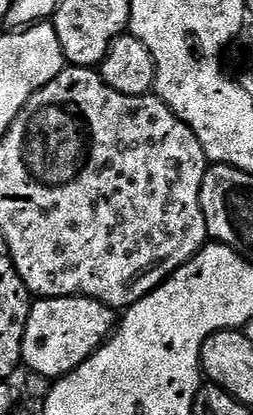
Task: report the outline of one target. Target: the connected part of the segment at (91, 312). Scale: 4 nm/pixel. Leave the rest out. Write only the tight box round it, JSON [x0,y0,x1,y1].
[22,295,115,381]

